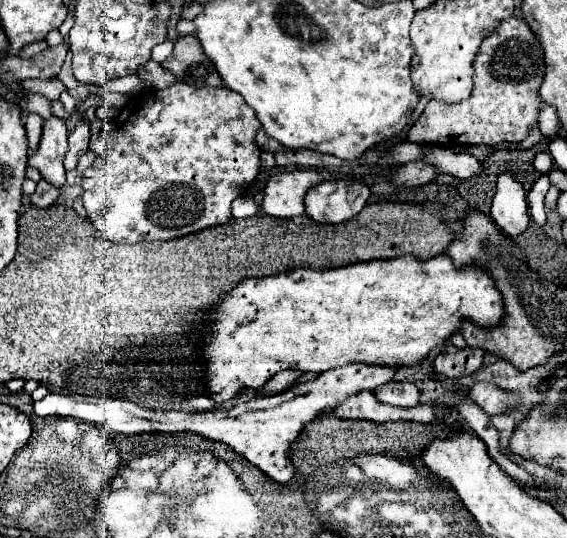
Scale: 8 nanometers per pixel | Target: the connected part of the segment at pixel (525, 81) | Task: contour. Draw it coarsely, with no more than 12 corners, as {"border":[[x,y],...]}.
{"border":[[507,18],[467,100],[431,100],[418,144],[521,142],[539,122],[543,48]]}

